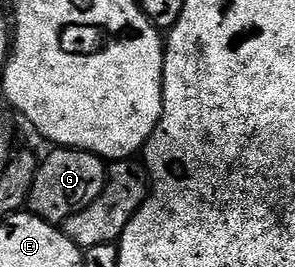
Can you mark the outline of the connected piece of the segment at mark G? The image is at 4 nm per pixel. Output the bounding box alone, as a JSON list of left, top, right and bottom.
[27,149,107,225]

